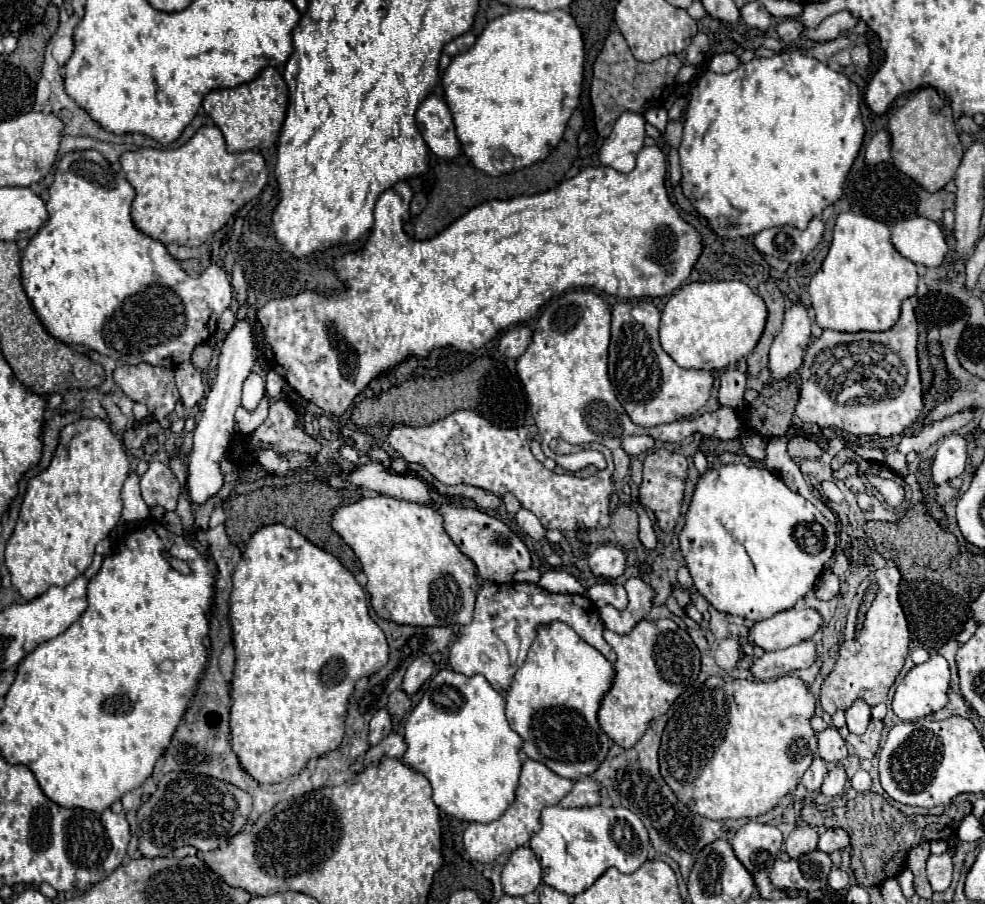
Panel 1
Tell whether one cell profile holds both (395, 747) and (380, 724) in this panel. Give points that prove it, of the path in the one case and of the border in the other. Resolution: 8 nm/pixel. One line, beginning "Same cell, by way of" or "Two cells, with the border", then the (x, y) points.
Two cells, with the border (370, 747), (380, 744), (392, 731), (396, 729)

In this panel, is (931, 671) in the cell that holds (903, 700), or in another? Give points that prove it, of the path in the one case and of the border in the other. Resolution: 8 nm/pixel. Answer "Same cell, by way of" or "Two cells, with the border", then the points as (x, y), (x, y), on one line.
Same cell, by way of (920, 675)

